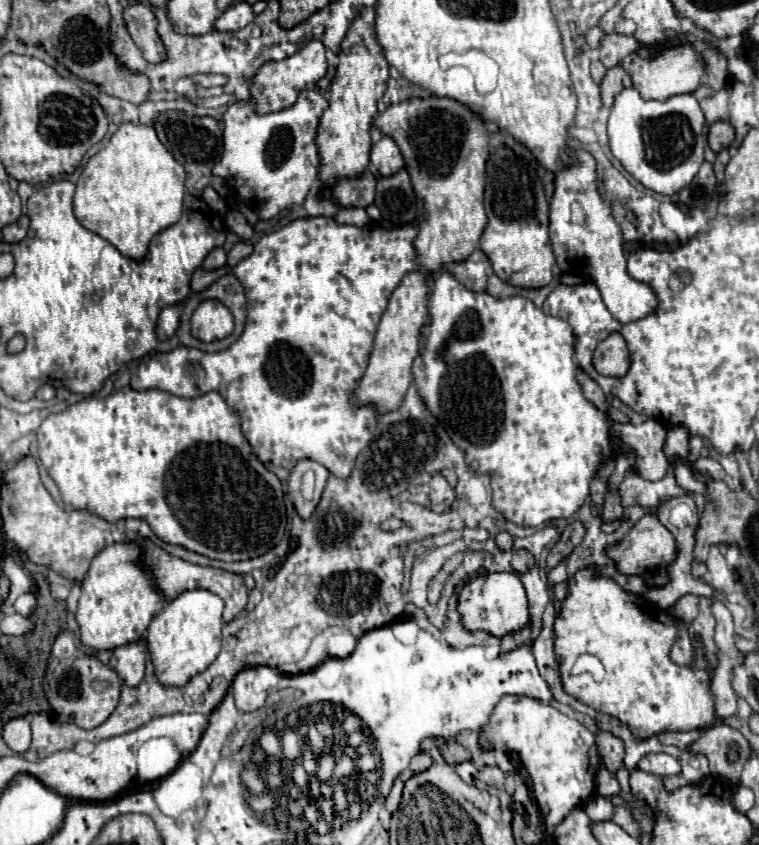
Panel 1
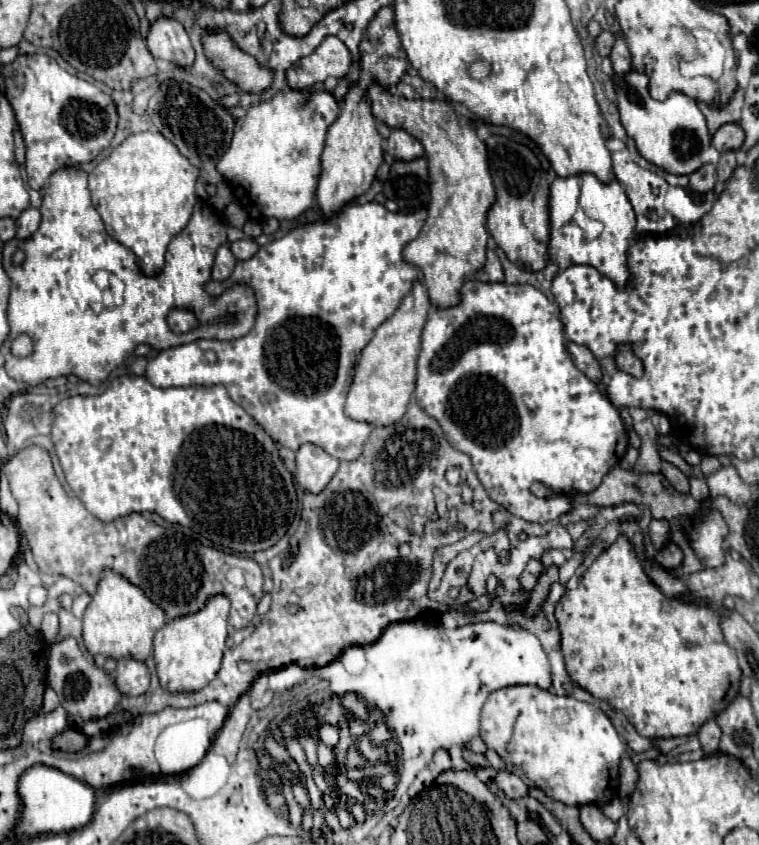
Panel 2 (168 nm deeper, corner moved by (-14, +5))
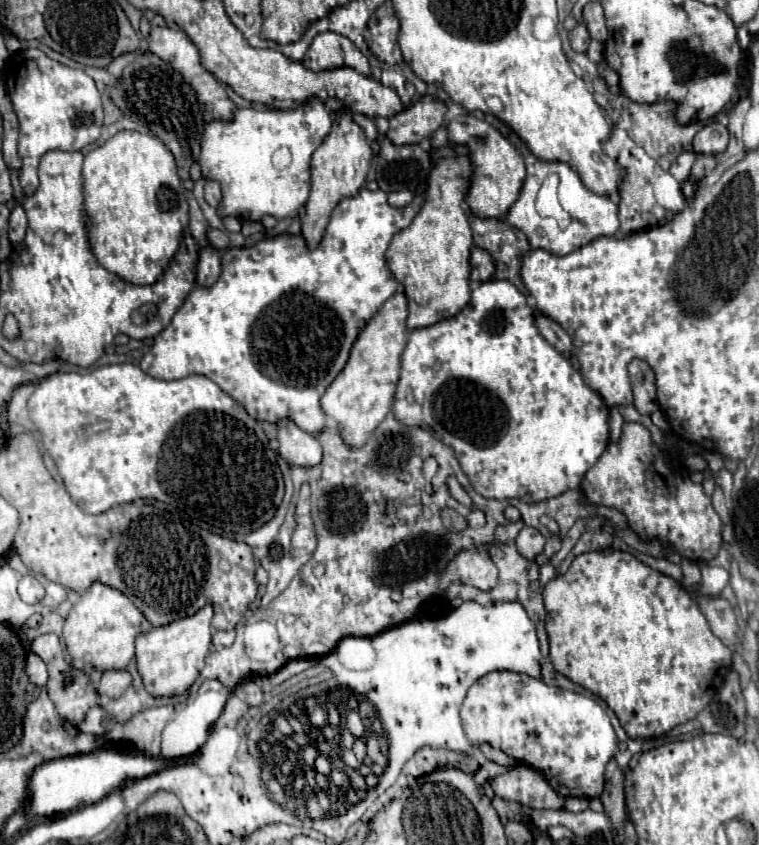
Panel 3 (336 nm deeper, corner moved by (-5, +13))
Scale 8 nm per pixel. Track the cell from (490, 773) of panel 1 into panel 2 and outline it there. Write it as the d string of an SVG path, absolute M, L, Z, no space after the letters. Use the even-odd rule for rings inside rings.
M500 771L498 773L496 785L504 791L504 795L508 799L520 799L520 797L526 797L530 793L530 787L518 775L508 773L508 771Z

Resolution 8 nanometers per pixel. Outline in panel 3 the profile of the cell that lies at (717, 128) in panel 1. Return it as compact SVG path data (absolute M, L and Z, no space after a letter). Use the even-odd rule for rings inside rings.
M711 121L703 125L703 129L695 135L693 139L693 151L695 153L705 153L705 155L717 155L725 151L729 143L729 131L725 125Z

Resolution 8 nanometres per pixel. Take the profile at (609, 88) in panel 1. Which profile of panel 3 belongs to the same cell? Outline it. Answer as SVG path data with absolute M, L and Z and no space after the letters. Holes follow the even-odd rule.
M589 3L583 11L583 17L585 17L585 25L587 25L591 37L605 45L607 43L607 25L605 25L603 7L599 3Z

